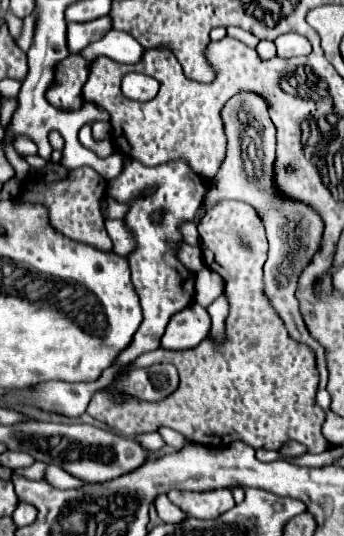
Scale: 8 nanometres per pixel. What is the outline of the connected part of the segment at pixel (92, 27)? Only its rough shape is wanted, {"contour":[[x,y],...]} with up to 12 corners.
{"contour":[[110,16],[68,24],[68,48],[80,52],[112,30]]}

